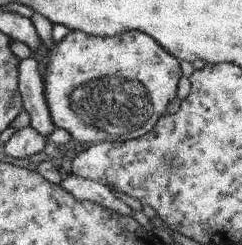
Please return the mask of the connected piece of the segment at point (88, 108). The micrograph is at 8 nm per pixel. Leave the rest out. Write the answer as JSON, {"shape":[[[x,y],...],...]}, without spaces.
{"shape":[[[70,30],[70,33],[62,37],[60,41],[54,42],[54,45],[47,51],[45,66],[45,74],[42,76],[42,89],[44,89],[44,101],[50,113],[50,119],[55,128],[62,127],[70,134],[74,142],[85,147],[87,143],[100,143],[112,141],[126,141],[136,139],[145,133],[148,133],[152,126],[158,121],[158,118],[164,113],[168,103],[175,97],[176,84],[181,77],[180,66],[178,61],[168,55],[164,49],[160,49],[160,45],[156,45],[156,41],[152,41],[148,35],[138,33],[138,31],[126,31],[113,37],[110,36],[92,36],[78,30]]]}

